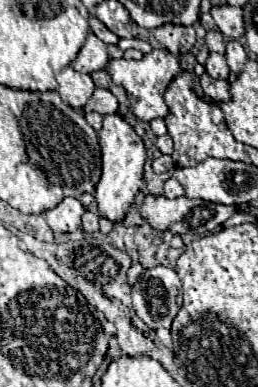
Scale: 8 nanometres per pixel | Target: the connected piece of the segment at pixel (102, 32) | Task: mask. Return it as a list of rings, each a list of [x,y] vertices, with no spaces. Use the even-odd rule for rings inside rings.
[[[91,17],[91,19],[89,19],[89,25],[91,25],[91,31],[93,31],[101,41],[107,41],[107,45],[117,45],[117,43],[119,43],[119,37],[115,37],[115,33],[111,33],[97,17]]]

